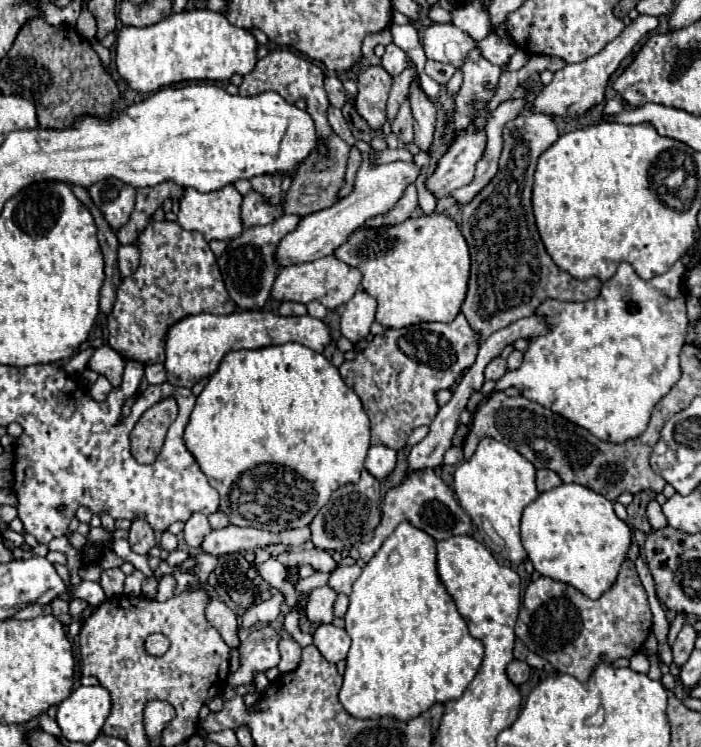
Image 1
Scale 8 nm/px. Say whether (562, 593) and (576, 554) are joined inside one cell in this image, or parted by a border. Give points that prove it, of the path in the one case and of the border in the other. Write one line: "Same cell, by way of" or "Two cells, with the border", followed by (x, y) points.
Two cells, with the border (541, 576), (548, 576), (557, 582), (570, 584), (573, 588), (587, 596), (587, 598), (598, 600), (617, 581), (620, 569), (627, 559)

